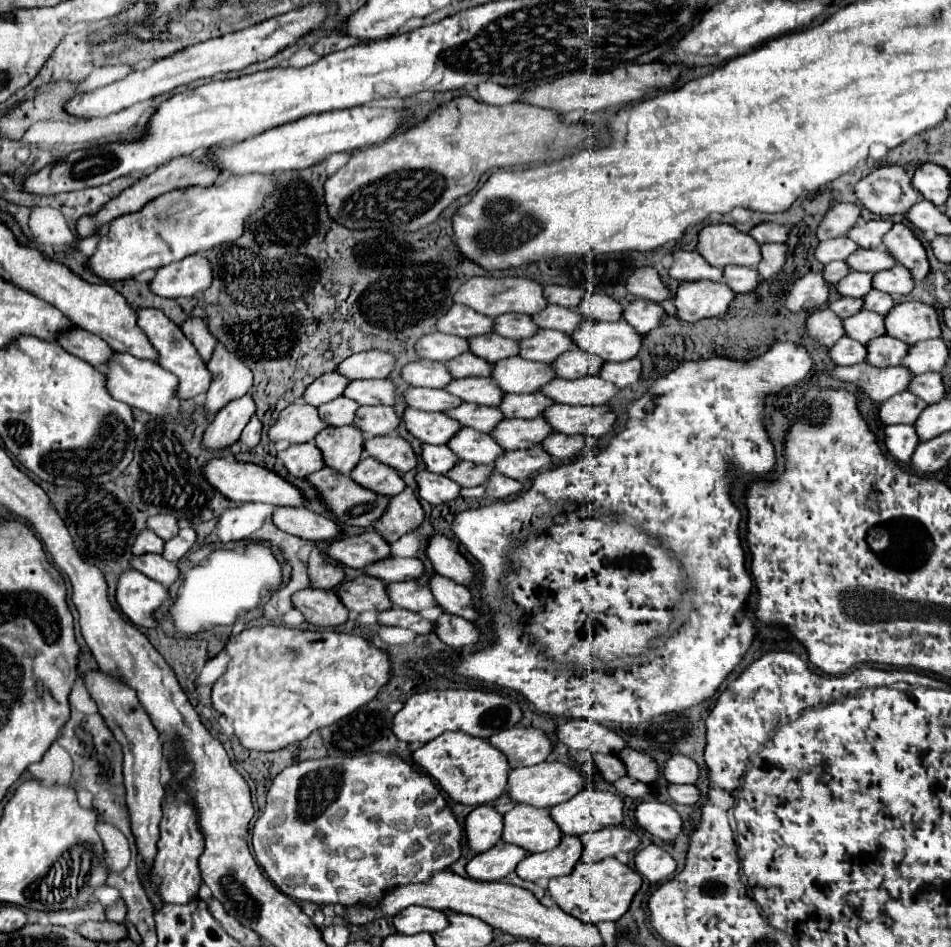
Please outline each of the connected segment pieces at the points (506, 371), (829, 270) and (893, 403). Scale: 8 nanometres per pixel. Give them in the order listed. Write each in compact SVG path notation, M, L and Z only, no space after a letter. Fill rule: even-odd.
M516 356L506 358L504 362L496 362L496 374L492 374L492 378L508 394L530 394L540 392L542 386L556 378L556 372L550 364L532 362Z
M830 262L830 264L826 264L824 266L824 270L822 270L822 274L824 274L824 278L828 278L828 282L830 284L838 284L844 276L848 276L852 270L850 270L850 266L848 266L848 262Z
M904 390L880 404L880 420L884 424L914 424L926 406L916 394Z

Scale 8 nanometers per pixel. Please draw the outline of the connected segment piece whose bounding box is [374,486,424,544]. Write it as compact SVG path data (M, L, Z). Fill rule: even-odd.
M406 486L398 496L390 500L388 510L378 520L378 524L374 524L374 528L384 536L384 540L392 544L400 536L416 530L422 522L424 522L424 510L412 488Z

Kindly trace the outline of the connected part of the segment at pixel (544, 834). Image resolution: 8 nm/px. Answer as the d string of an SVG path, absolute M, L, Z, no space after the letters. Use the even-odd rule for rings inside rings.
M516 804L504 814L502 840L526 848L530 854L552 850L560 844L562 832L550 816L548 808Z

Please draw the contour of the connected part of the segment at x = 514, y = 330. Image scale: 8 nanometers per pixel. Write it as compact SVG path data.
M502 314L496 318L496 334L512 340L524 340L538 332L540 328L528 314Z

